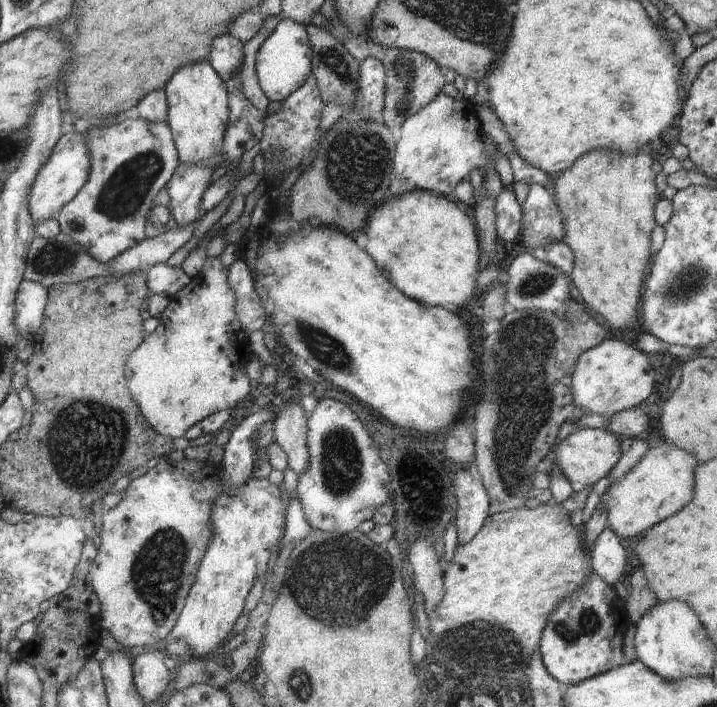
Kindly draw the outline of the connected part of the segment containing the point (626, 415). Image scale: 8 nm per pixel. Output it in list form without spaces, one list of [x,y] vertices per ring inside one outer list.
[[[640,408],[624,409],[608,416],[609,431],[618,436],[635,439],[645,437],[650,430],[648,416]]]

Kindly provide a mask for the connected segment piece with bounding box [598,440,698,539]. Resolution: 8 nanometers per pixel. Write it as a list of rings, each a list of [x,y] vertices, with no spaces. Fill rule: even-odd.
[[[666,440],[661,441],[655,448],[649,449],[640,459],[640,462],[622,480],[610,486],[602,495],[601,502],[598,505],[602,505],[607,512],[607,526],[622,539],[628,538],[628,536],[634,538],[639,534],[642,535],[644,531],[659,522],[674,516],[676,512],[680,512],[693,498],[694,471],[697,464],[695,456],[688,454],[685,450]]]

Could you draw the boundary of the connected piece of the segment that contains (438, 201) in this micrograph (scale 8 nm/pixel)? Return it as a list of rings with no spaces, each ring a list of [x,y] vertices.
[[[414,189],[410,193],[404,193],[404,196],[390,196],[383,205],[371,212],[363,230],[369,240],[365,251],[384,272],[383,275],[388,276],[387,279],[412,300],[431,307],[468,307],[471,298],[479,294],[477,280],[481,272],[482,250],[475,225],[471,218],[458,208],[456,200]]]

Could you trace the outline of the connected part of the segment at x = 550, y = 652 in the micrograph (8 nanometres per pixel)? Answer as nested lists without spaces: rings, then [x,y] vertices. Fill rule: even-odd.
[[[593,572],[588,584],[561,601],[543,630],[538,653],[548,674],[570,686],[622,665],[623,629],[627,619],[625,603],[616,590]]]

